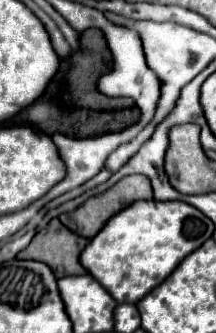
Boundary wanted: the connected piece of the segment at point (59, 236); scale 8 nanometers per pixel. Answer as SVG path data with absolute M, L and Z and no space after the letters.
M52 219L46 233L38 233L32 243L20 251L18 259L34 259L42 261L52 267L56 279L68 277L68 275L82 275L88 273L80 265L80 253L88 245L88 239L74 235L68 231L58 219Z

